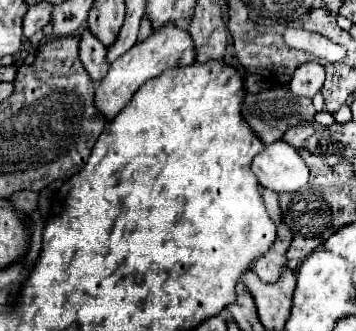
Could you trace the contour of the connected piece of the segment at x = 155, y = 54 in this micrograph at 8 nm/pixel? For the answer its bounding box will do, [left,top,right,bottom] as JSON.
[94,25,194,121]

